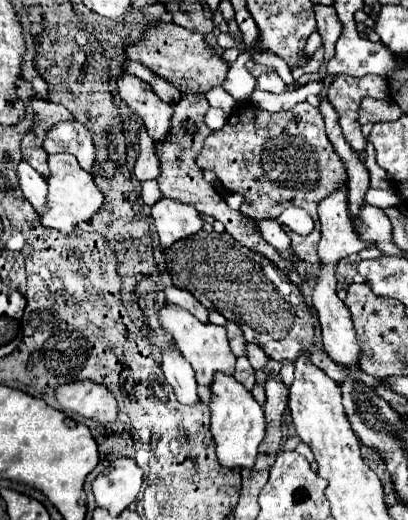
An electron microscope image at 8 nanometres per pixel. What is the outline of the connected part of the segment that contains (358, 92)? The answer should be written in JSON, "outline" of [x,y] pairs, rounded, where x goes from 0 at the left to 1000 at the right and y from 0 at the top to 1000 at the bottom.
{"outline":[[[904,142],[890,150],[826,146],[801,165],[801,188],[831,219],[831,238],[841,246],[846,269],[865,288],[895,285],[895,265],[885,258],[885,238],[875,235],[875,212],[895,187],[949,188],[953,169],[934,146]]]}

